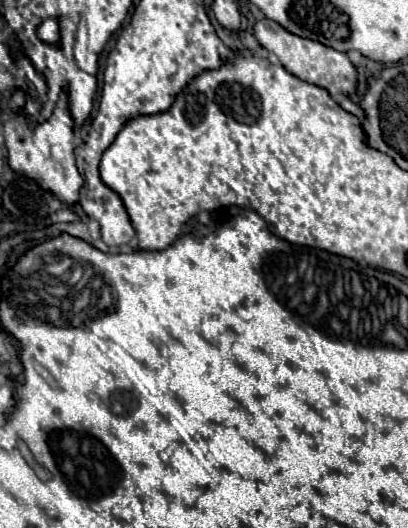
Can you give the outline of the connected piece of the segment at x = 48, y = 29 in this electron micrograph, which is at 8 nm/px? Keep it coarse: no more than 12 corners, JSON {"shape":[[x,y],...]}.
{"shape":[[46,20],[38,28],[38,38],[56,44],[56,20]]}

